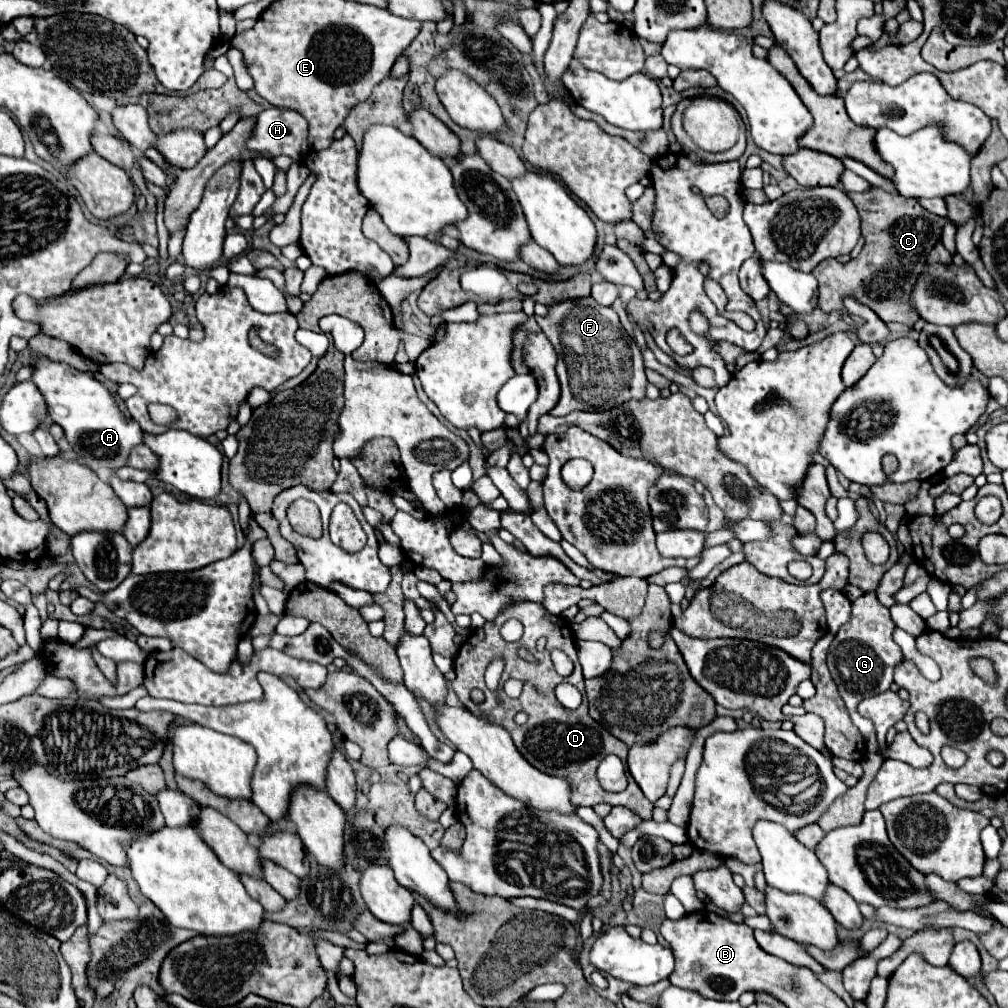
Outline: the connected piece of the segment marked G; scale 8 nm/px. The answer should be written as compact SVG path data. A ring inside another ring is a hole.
M874 591L852 601L852 619L840 627L828 651L828 669L848 709L856 709L862 699L884 693L892 685L892 671L902 661L902 649L892 639L894 627L890 611L876 601Z

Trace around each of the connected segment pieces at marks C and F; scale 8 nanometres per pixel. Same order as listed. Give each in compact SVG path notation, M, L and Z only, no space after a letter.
M872 187L866 193L848 193L848 197L860 213L862 237L866 243L860 255L848 263L824 259L818 267L814 267L812 273L818 279L818 307L826 313L844 309L844 299L852 297L870 307L884 323L898 321L912 327L920 315L912 309L910 295L928 263L930 251L940 243L946 217L926 211L916 199L910 201L900 195L896 197L878 187Z
M592 297L562 301L550 307L546 317L536 317L538 325L558 353L556 373L562 385L558 405L552 415L572 411L608 411L630 399L646 397L646 373L636 341L624 331L612 307L598 305Z

